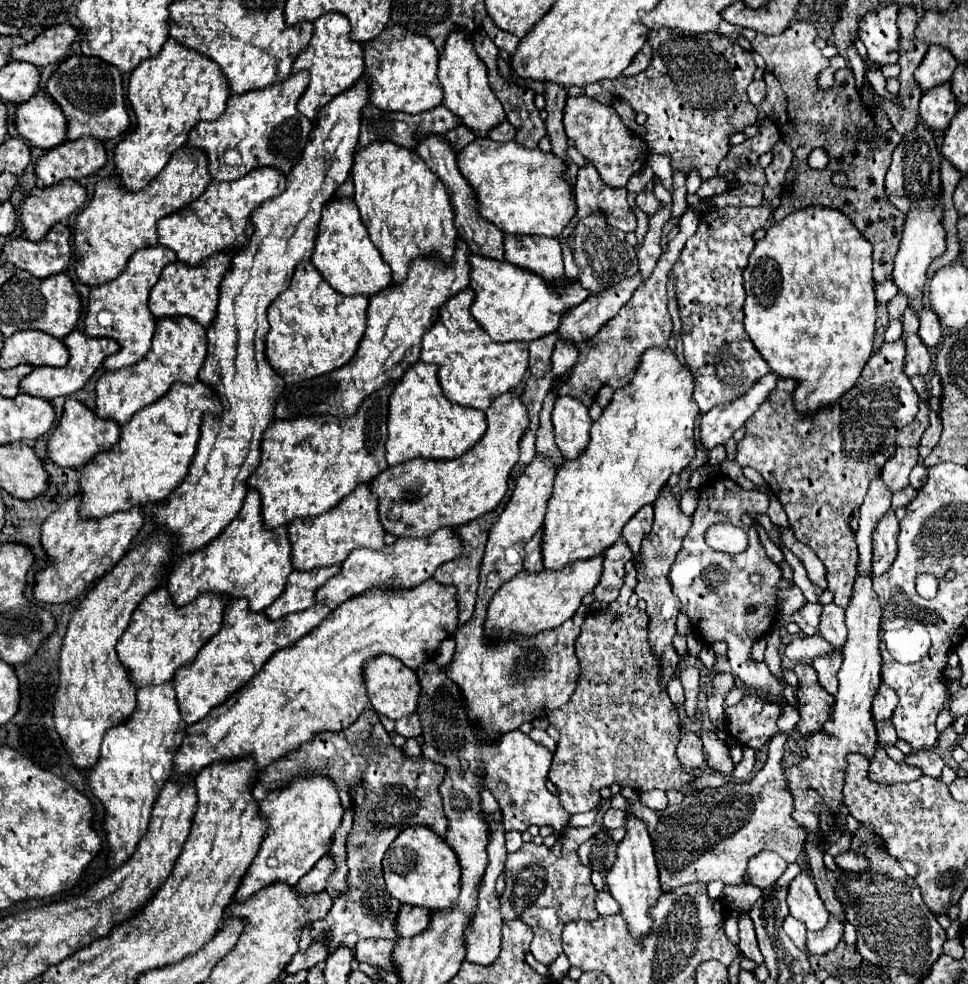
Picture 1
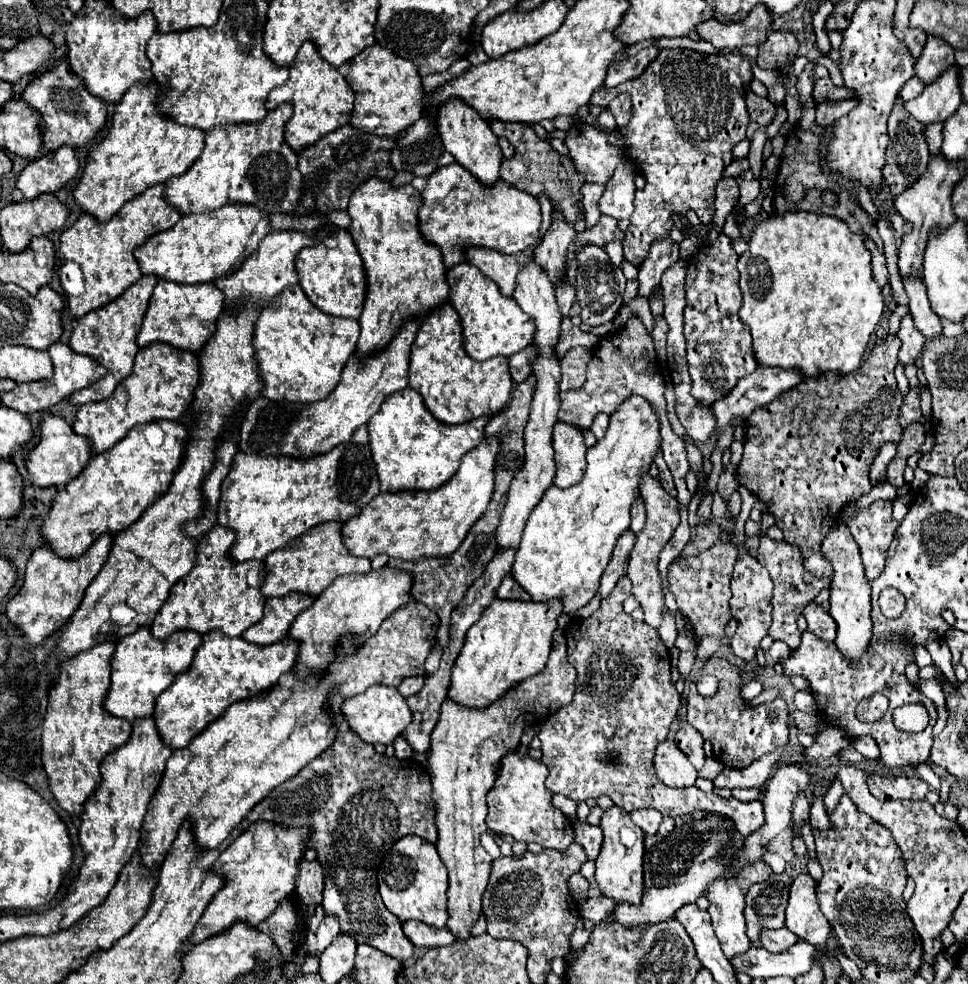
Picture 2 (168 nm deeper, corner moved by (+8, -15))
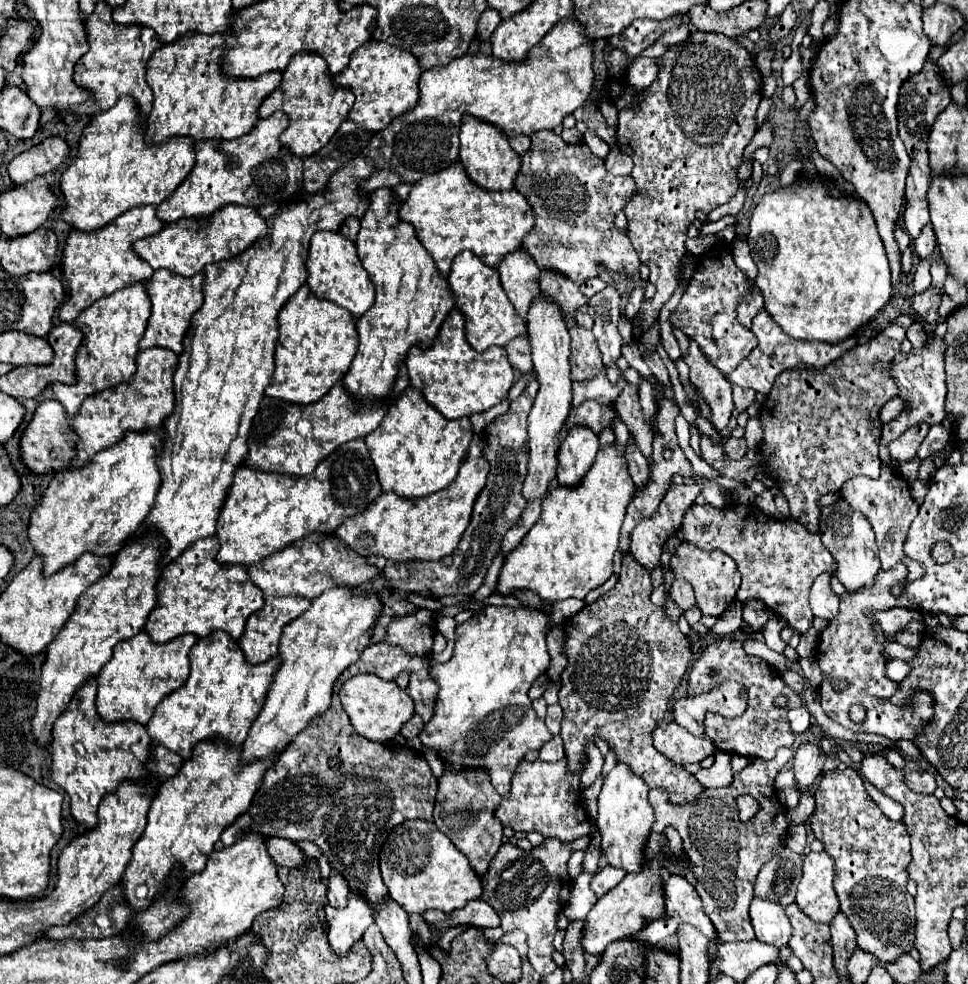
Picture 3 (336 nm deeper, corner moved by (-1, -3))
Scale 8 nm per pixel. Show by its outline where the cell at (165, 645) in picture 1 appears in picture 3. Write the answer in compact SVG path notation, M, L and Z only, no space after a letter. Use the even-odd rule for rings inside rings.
M145 632L123 640L113 648L111 660L97 676L97 712L107 722L133 720L143 726L151 720L155 706L181 688L189 676L189 650L197 642L195 636L181 636L169 644L153 644Z

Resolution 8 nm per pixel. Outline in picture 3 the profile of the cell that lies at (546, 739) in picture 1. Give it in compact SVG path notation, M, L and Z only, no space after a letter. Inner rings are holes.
M553 736L549 740L549 744L545 744L541 750L539 750L539 760L547 760L547 762L553 762L553 760L559 760L563 758L565 752L563 752L563 740L557 736Z

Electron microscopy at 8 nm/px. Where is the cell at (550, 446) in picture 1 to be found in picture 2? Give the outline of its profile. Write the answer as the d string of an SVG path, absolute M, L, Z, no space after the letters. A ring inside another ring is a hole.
M582 346L572 348L564 356L564 360L560 362L560 366L562 366L560 391L569 391L582 387L584 380L586 380L586 364L588 364L590 356L592 356L592 350L582 348Z

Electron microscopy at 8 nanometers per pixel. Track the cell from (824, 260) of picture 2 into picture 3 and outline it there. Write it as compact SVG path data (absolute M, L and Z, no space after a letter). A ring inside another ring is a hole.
M825 178L797 180L791 186L769 192L755 206L747 244L759 268L757 286L761 288L765 310L777 324L797 340L841 342L867 326L891 298L891 272L885 248L877 234L871 208L851 194L831 196L835 184Z

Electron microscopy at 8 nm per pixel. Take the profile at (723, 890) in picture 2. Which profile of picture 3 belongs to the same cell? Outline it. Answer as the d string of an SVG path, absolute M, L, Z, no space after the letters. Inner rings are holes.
M781 748L773 760L753 760L741 772L733 774L733 782L725 788L705 788L689 804L669 802L663 788L649 790L649 804L655 814L653 832L663 834L667 826L675 828L683 838L683 848L697 878L695 890L703 902L703 910L715 926L717 944L753 940L753 926L749 924L749 900L753 898L753 884L761 864L779 854L787 840L787 808L777 800L775 776L793 758L791 748ZM749 794L759 802L759 812L749 822L739 820L737 796Z

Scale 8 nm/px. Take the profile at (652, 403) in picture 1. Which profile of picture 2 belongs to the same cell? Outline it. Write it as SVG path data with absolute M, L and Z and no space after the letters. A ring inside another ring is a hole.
M644 396L626 398L610 416L604 438L588 448L584 478L570 488L550 486L526 522L512 576L532 600L558 598L572 616L594 598L618 538L630 528L630 506L640 498L640 480L660 450L656 410Z

